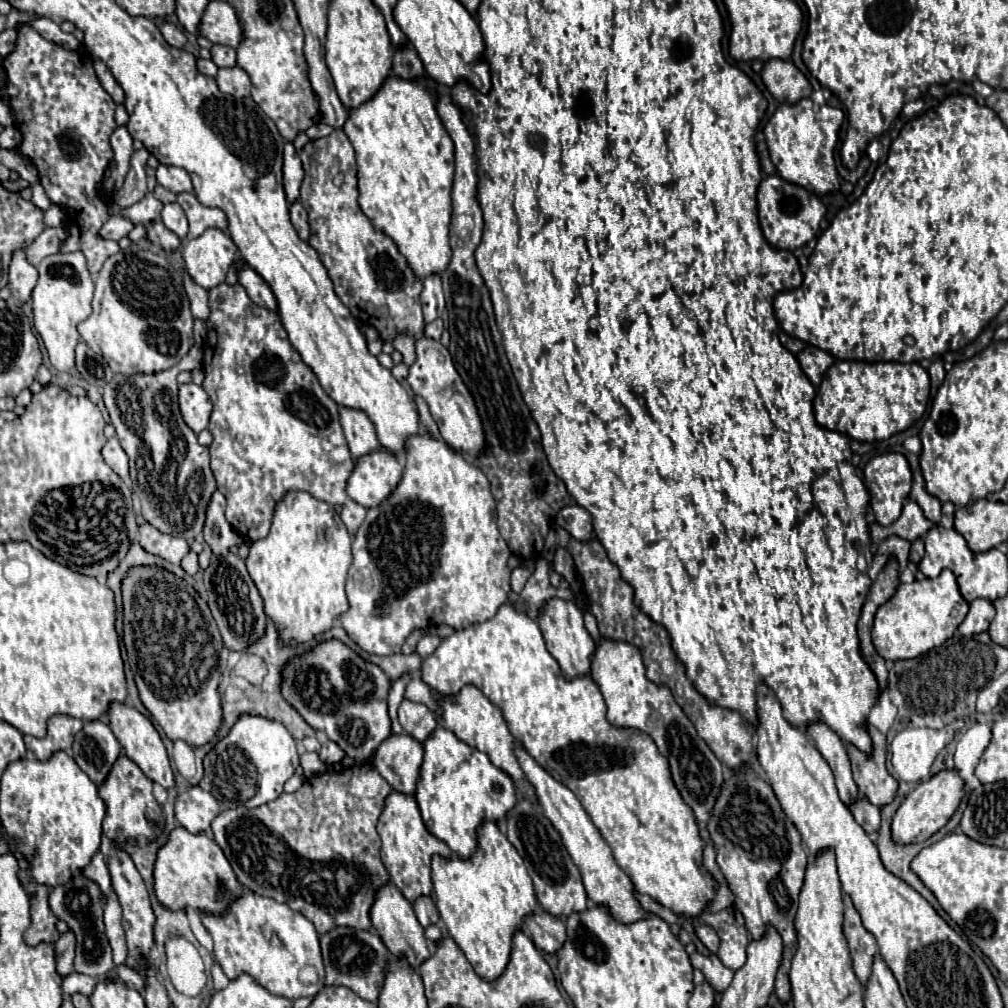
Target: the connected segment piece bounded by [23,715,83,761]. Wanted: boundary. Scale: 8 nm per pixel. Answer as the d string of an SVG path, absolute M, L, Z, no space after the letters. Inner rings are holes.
M53 715L47 723L47 735L43 739L25 735L25 747L41 761L49 759L55 751L67 751L71 753L71 743L75 733L83 727L81 719L69 717L69 715Z

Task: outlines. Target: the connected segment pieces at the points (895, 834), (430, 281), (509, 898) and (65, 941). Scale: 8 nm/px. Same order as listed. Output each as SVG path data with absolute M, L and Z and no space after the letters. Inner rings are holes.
M941 771L933 775L929 781L919 783L899 805L899 809L893 815L891 821L891 837L895 843L907 845L907 843L919 843L929 839L933 833L937 833L949 817L955 813L963 799L963 779L957 775L957 771Z
M429 275L423 279L423 293L421 293L421 303L423 303L423 315L425 323L431 323L433 319L441 317L445 309L445 299L443 299L443 289L441 289L441 277L439 275Z
M485 821L477 829L477 849L469 859L433 855L431 879L447 933L461 947L477 975L487 981L497 979L509 961L513 933L521 929L523 917L537 909L533 883L521 855L495 821Z
M73 931L63 933L57 943L55 943L55 957L57 957L57 971L59 975L67 977L69 973L73 973L73 959L75 959L75 935Z

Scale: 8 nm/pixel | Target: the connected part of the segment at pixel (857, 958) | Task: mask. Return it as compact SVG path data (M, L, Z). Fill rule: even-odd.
M843 895L845 903L845 923L843 923L843 933L847 937L851 957L853 957L853 971L859 977L859 981L865 985L869 975L871 975L871 963L877 953L877 941L869 931L865 931L861 923L861 915L853 907L849 895Z

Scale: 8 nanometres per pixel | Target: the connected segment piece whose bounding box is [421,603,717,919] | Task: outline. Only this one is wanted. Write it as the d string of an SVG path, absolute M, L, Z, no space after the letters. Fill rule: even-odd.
M505 603L493 619L473 623L445 637L435 653L423 659L421 673L423 681L443 695L453 695L463 685L471 683L503 711L511 735L543 769L547 769L551 777L577 795L583 809L611 847L617 865L629 875L639 893L651 895L675 915L687 919L695 919L707 911L713 895L717 895L717 881L701 863L705 841L701 839L693 811L689 811L689 805L681 799L677 787L673 787L667 759L643 731L613 727L607 721L605 701L591 675L567 679L561 673L559 663L545 647L545 639L535 619L529 619L529 615L515 611L513 605Z

